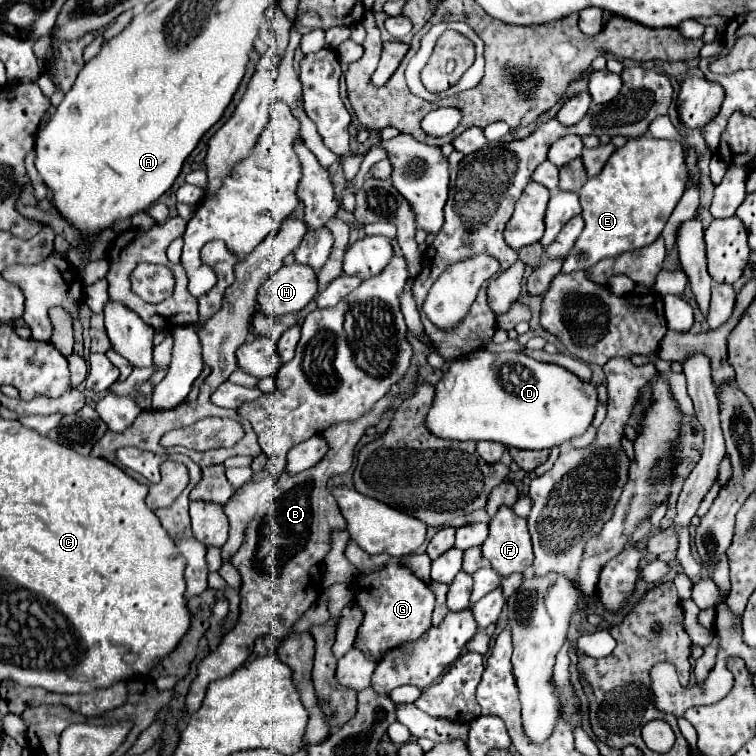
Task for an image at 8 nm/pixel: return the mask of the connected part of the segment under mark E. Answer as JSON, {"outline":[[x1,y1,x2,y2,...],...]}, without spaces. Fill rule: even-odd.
{"outline":[[651,136,629,138,623,148,611,154,603,170,581,188,579,202,585,228,571,248,561,272,583,270,603,258,619,256,655,242,685,192,687,176,681,142,657,140]]}

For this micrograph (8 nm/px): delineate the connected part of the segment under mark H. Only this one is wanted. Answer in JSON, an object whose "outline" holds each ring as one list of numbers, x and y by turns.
{"outline":[[303,264,281,266,279,272,271,274,257,292,257,304,269,316,297,314,317,294,317,276,313,268]]}

